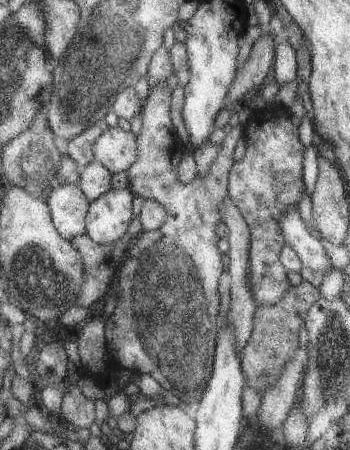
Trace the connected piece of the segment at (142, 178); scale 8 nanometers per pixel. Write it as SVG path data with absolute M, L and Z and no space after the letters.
M161 80L155 88L151 88L151 92L149 92L149 96L143 100L143 108L141 108L141 122L143 122L143 126L141 126L141 130L139 130L139 134L135 134L137 136L137 160L135 160L135 164L131 164L125 172L127 172L127 180L129 180L129 192L133 194L133 196L143 196L145 200L155 200L155 202L159 202L163 208L165 208L165 222L161 224L161 228L159 228L159 232L161 232L161 238L159 238L159 242L155 242L151 248L147 248L147 250L139 250L137 248L137 244L133 244L129 250L127 250L127 260L123 260L123 264L119 266L119 270L117 270L117 288L119 288L119 300L117 300L117 304L115 304L115 308L113 308L113 312L109 310L109 318L107 318L107 322L105 322L105 340L107 340L107 352L111 352L111 354L115 354L115 360L117 360L117 366L119 368L123 368L123 370L129 370L131 374L147 374L147 376L151 376L151 380L153 382L159 382L161 386L163 386L163 390L165 392L169 392L169 394L173 394L173 396L177 396L179 400L181 400L181 408L183 410L193 410L195 408L195 404L199 402L199 398L201 398L201 394L203 394L203 390L205 390L205 386L207 386L207 380L209 380L209 376L211 376L211 370L213 370L213 352L215 352L215 338L217 338L217 330L219 330L219 324L217 324L217 308L219 308L219 300L217 300L217 278L221 276L221 252L219 252L219 248L217 248L217 234L215 234L215 226L221 222L221 206L223 206L223 202L225 202L225 198L227 198L227 178L229 178L229 170L231 170L231 166L235 164L235 160L233 160L233 148L235 148L235 142L245 134L245 128L241 126L241 124L237 124L235 128L231 128L229 132L227 132L227 136L223 138L223 142L221 142L221 150L217 152L217 156L213 158L213 162L209 164L209 172L203 176L203 178L195 178L193 182L189 182L189 184L181 184L179 180L177 180L177 164L179 164L179 160L181 160L181 156L183 156L183 152L185 152L185 144L181 142L181 138L177 136L177 132L175 132L175 128L173 128L173 124L171 124L171 118L169 118L169 106L171 106L171 102L169 102L169 98L171 98L171 90L167 88L167 84L165 84L165 80Z

